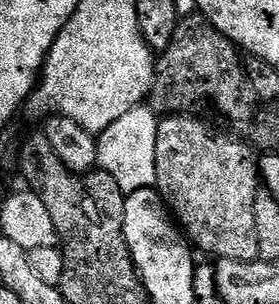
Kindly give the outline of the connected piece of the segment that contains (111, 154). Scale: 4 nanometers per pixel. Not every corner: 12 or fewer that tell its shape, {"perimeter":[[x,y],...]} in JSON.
{"perimeter":[[141,104],[99,133],[124,194],[157,185],[160,123]]}

